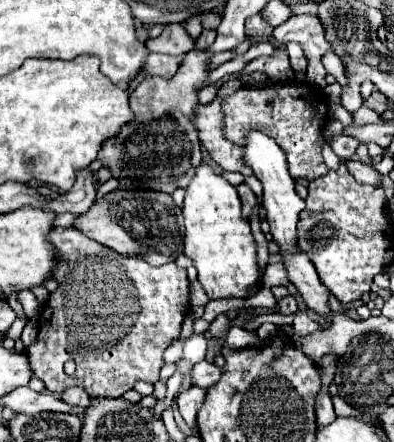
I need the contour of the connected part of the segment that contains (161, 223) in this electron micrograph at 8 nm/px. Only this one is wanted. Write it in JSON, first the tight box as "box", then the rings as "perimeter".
{"box":[74,190,184,266],"perimeter":[[[114,190],[98,200],[86,214],[74,222],[88,238],[116,250],[122,256],[142,256],[152,266],[162,266],[182,254],[184,216],[170,194],[152,194],[150,190]]]}

